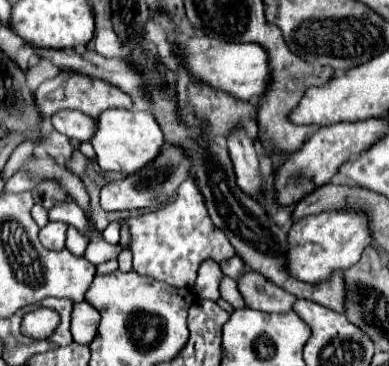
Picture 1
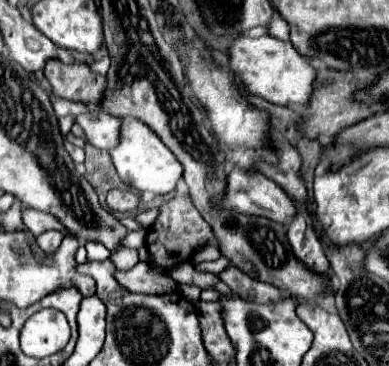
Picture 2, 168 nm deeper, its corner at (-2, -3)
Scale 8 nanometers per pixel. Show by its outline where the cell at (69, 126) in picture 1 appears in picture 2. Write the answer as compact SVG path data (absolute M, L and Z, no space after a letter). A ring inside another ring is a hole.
M90 108L88 112L78 114L76 122L86 134L86 140L94 144L100 150L112 150L118 146L118 134L122 120L116 116L110 116L98 108Z

